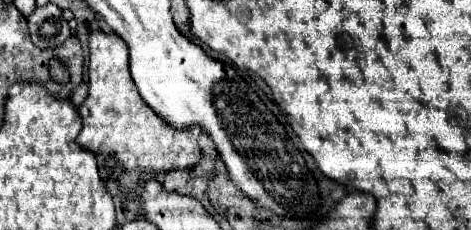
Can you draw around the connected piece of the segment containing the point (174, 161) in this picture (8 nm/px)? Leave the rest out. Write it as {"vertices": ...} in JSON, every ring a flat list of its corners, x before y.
{"vertices":[[101,30,93,32,89,38,89,94,85,102,79,108,79,114,83,118,83,130,77,136,77,144,89,152,95,154,99,174,103,182,115,182,117,186,123,184,139,184,145,174,157,178,159,174,167,174,169,170,191,170,201,160,201,148,199,148,199,128,191,130,167,130,155,114,151,114,151,108,139,98,139,92,135,90,135,82,131,82,129,74,129,58,127,58,127,46,123,40,119,40,113,34,105,34]]}

